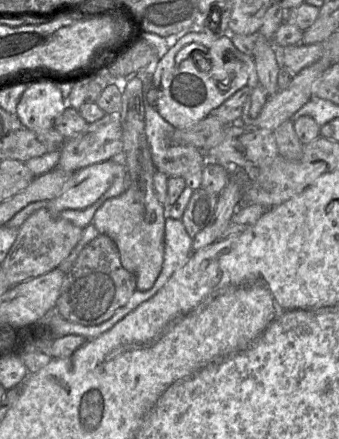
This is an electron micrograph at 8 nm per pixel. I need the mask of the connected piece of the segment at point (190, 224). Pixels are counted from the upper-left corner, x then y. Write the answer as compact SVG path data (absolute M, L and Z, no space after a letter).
M202 187L194 190L181 221L188 234L194 238L214 218L218 194L208 192Z

